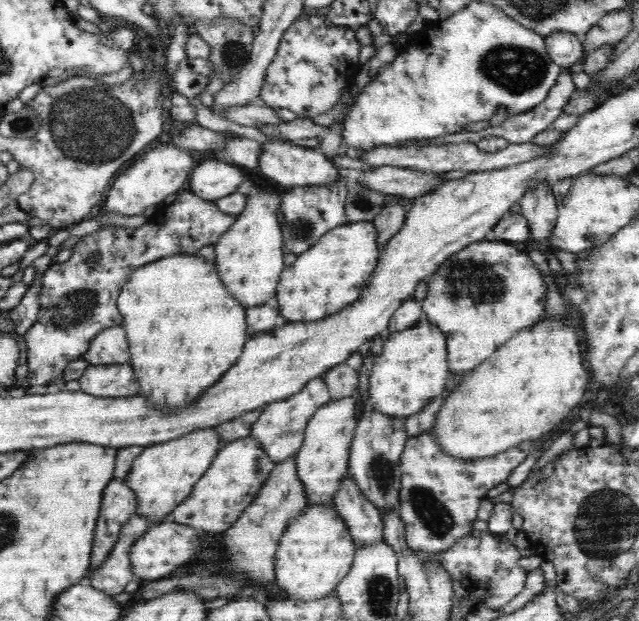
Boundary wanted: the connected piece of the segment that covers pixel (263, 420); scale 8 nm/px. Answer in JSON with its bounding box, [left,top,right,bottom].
[251,377,330,463]

